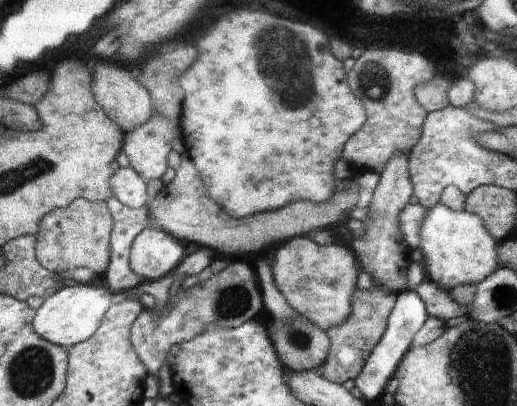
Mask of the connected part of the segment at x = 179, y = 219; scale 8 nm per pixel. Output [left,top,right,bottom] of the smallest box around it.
[148,154,359,260]

